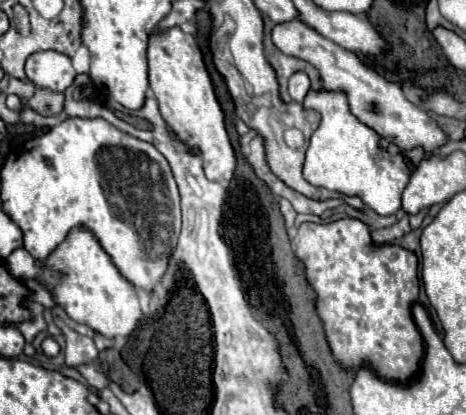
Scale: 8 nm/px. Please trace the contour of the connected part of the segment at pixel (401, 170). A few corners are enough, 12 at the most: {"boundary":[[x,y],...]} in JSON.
{"boundary":[[309,90],[321,114],[305,180],[401,208],[403,152],[359,122],[341,92]]}

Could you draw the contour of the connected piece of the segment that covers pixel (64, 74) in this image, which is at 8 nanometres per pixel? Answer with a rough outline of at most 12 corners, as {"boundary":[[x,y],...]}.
{"boundary":[[55,50],[31,54],[25,72],[37,88],[63,92],[77,74]]}

